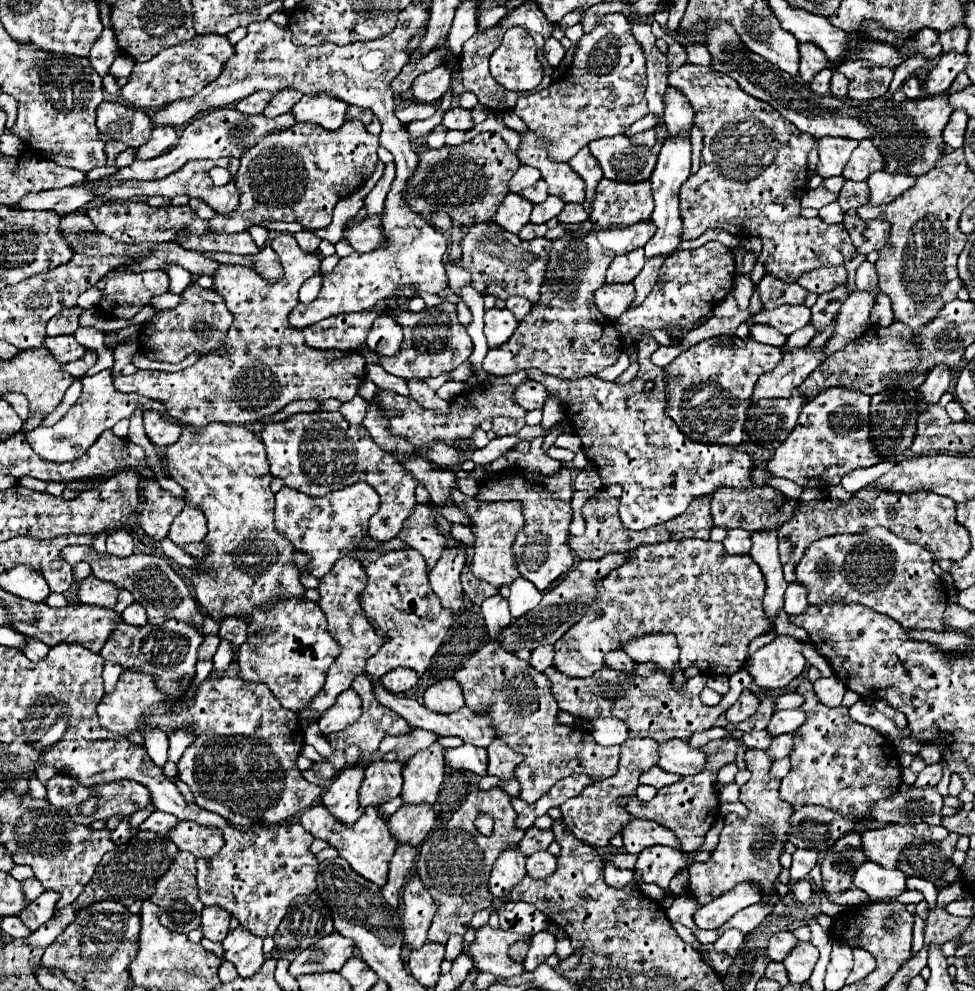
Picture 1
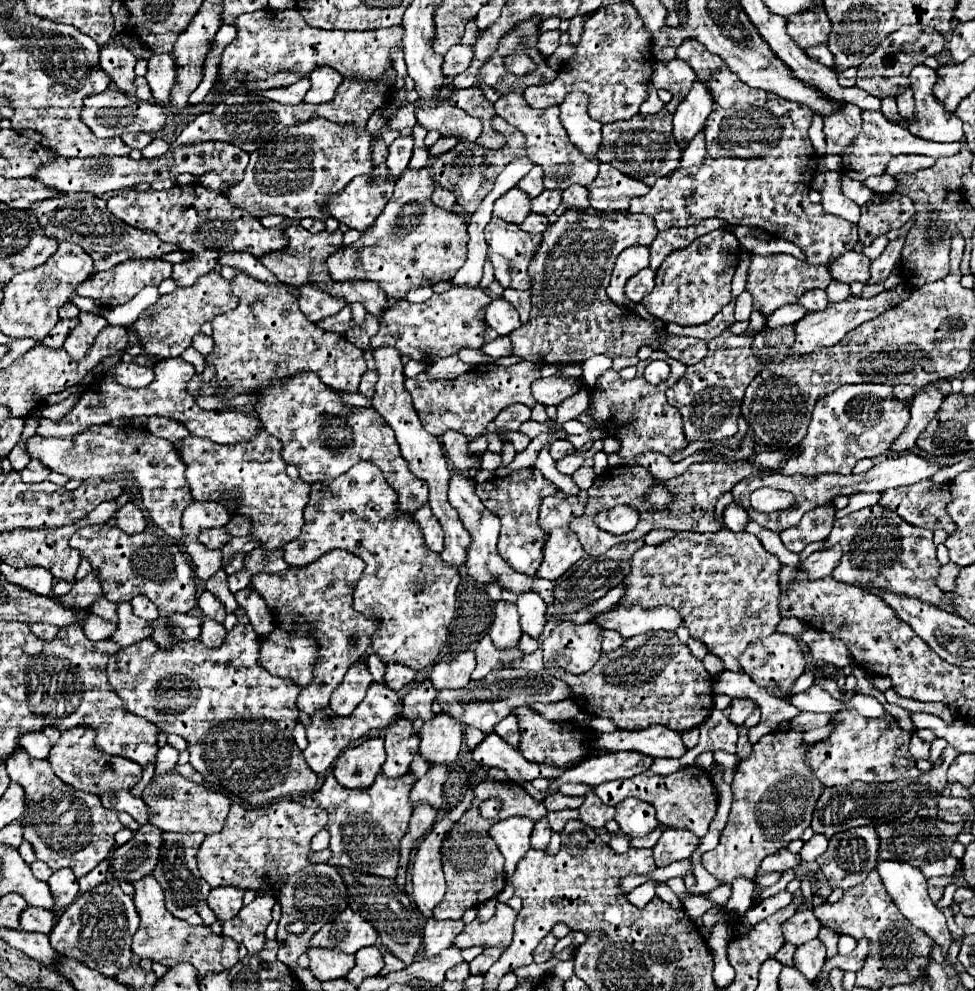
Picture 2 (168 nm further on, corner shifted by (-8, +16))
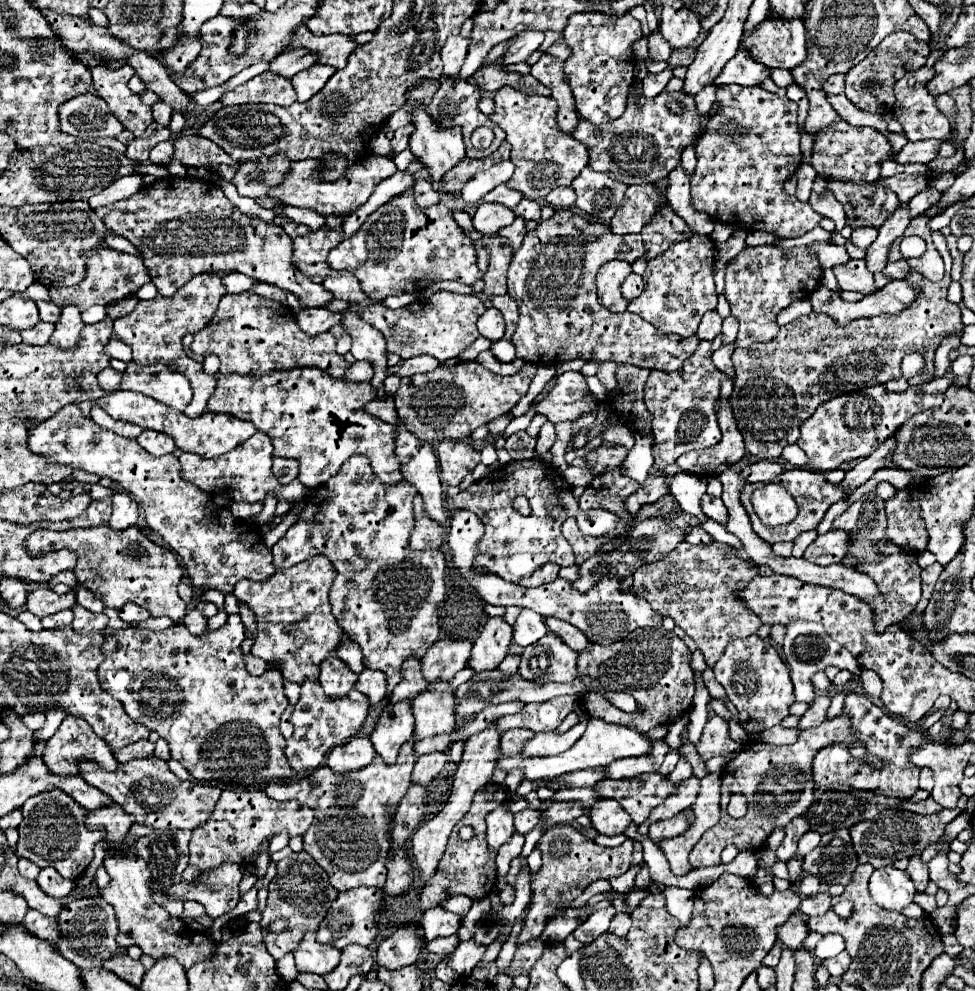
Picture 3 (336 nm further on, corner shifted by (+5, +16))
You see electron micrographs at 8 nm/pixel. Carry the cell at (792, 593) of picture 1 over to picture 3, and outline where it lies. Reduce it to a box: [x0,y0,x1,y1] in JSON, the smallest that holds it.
[804,530,848,566]

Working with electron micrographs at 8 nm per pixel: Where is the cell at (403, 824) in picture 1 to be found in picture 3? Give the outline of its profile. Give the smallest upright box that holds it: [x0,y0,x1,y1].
[412,752,446,786]

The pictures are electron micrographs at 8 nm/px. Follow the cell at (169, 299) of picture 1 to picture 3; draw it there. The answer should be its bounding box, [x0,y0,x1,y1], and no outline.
[82,306,106,324]

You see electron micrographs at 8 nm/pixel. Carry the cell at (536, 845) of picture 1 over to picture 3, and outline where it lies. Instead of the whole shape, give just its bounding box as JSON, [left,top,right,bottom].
[544,804,584,828]

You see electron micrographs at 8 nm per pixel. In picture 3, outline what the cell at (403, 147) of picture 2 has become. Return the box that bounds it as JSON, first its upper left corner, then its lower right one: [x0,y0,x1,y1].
[392,124,412,154]

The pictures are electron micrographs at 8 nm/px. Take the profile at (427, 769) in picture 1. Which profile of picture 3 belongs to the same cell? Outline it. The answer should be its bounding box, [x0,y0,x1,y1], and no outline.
[412,682,456,738]

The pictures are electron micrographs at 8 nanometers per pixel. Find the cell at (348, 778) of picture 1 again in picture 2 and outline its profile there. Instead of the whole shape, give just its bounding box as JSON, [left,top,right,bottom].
[333,738,383,790]

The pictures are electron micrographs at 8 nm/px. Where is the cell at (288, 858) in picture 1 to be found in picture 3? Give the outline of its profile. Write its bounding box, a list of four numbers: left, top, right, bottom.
[190,790,312,872]

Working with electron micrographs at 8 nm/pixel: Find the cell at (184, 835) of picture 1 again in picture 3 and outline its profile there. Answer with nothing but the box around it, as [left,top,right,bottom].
[80,756,222,830]

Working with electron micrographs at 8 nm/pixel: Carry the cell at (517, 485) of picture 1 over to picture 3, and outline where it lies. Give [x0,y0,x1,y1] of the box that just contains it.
[520,564,560,588]

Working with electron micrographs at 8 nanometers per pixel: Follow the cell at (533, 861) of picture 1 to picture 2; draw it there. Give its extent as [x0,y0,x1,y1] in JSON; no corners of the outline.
[531,818,553,852]

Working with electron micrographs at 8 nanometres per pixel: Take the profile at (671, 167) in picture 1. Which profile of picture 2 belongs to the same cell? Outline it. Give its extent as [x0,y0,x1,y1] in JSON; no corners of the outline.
[673,80,711,150]

